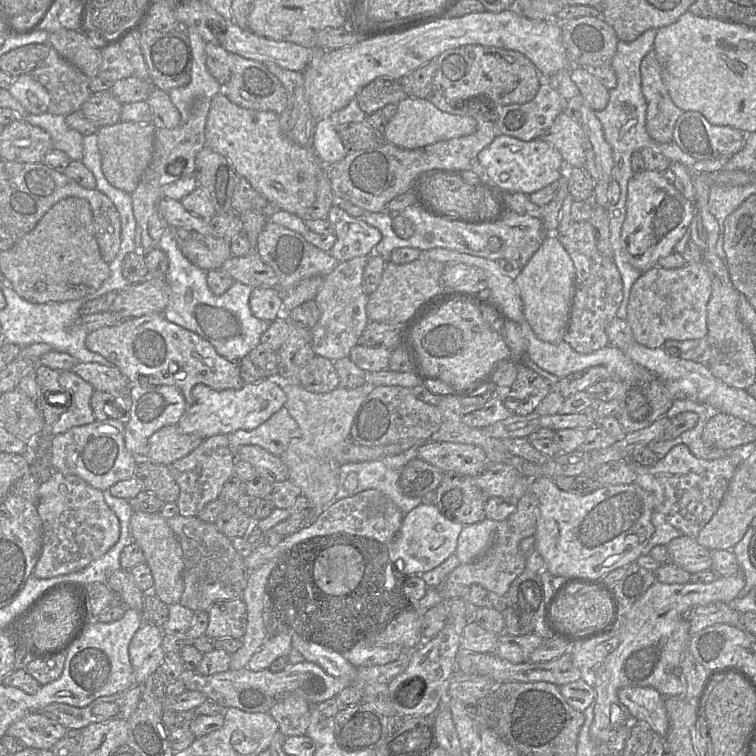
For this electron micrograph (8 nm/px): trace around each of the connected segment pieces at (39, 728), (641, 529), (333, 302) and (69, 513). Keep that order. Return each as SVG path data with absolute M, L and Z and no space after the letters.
M29 713L12 723L6 735L20 739L26 747L51 750L67 731L67 728L40 713Z
M540 476L531 480L530 490L539 500L535 550L542 556L545 569L555 576L564 577L563 581L572 578L601 581L609 572L635 562L654 533L651 522L655 510L654 496L636 483L601 486L591 493L579 494L573 490L563 491L553 478Z
M359 256L340 262L324 277L314 298L320 310L319 320L311 329L315 355L336 361L348 357L351 349L358 344L359 337L369 323L366 312L368 295L362 288L363 271L368 259L369 256Z
M54 471L50 478L39 487L38 513L42 522L42 548L32 574L39 579L53 578L82 570L109 551L120 536L120 522L106 504L103 492L76 476Z

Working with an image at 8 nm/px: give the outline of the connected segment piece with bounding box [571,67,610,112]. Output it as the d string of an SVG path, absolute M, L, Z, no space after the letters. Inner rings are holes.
M571 68L571 80L578 87L585 103L594 111L602 111L609 101L610 91L595 77L592 70Z

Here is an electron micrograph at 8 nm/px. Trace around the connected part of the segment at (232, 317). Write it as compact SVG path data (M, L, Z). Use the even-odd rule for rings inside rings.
M166 227L158 247L168 258L165 280L170 289L170 299L163 311L165 318L200 335L213 345L219 355L229 361L238 362L248 355L260 343L261 335L271 323L252 314L249 299L253 287L234 281L222 295L213 294L207 284L207 272L192 264L182 254L173 228Z

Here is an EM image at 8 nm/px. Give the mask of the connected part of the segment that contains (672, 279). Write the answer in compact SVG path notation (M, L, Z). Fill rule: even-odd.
M700 263L678 269L654 266L634 283L627 306L627 321L634 339L648 348L660 348L667 340L694 340L706 336L707 305L712 294L708 267Z

